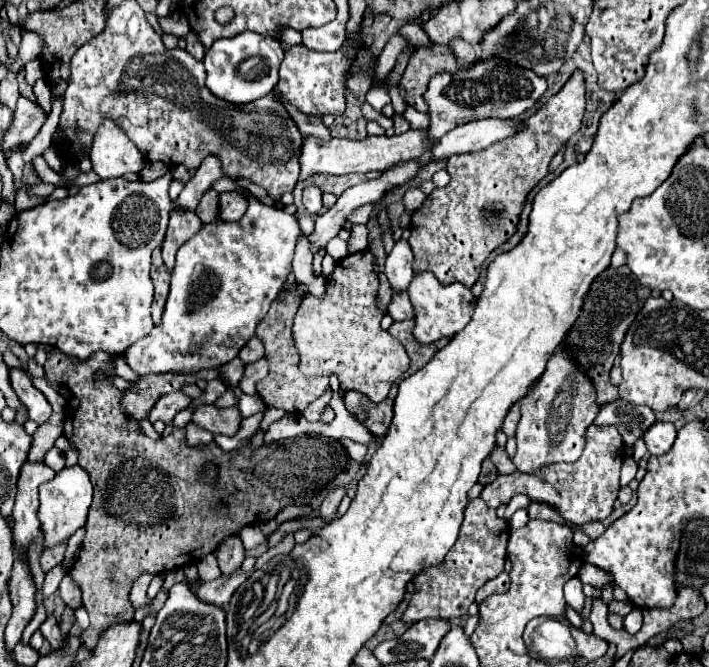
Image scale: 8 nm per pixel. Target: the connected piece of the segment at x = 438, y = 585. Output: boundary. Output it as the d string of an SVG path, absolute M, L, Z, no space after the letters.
M471 499L465 509L465 519L461 523L461 531L457 543L451 547L445 561L437 567L427 567L417 573L413 579L415 591L411 601L401 617L401 623L411 625L421 619L431 617L447 617L455 619L467 613L469 605L475 601L475 593L489 579L503 573L503 565L507 559L507 543L509 543L509 523L497 517L495 509L489 509L481 499Z

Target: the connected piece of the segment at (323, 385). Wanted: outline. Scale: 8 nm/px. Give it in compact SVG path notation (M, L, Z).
M299 283L281 289L277 299L273 301L273 307L265 315L265 319L257 323L257 331L255 331L255 335L265 345L265 357L269 359L269 375L257 383L257 393L267 407L279 407L285 409L287 413L303 413L305 407L311 405L315 399L319 399L329 385L329 379L325 375L321 377L301 375L297 347L293 347L293 331L291 331L293 315L297 313L297 307L301 305L301 299L305 299L305 295L307 293L299 291Z

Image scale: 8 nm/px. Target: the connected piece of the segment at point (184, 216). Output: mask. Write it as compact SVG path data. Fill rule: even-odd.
M171 209L171 219L167 227L167 235L163 239L163 261L167 269L175 267L175 253L177 249L191 239L203 227L201 219L197 219L195 211L177 211Z

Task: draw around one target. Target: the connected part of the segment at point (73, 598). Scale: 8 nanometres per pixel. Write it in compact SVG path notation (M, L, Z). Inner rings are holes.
M69 575L63 577L63 581L61 581L61 585L59 585L59 593L61 593L61 599L63 599L69 607L73 607L73 609L77 609L77 607L83 605L83 603L81 603L81 589L79 589L77 585L73 585L73 579L71 579Z

